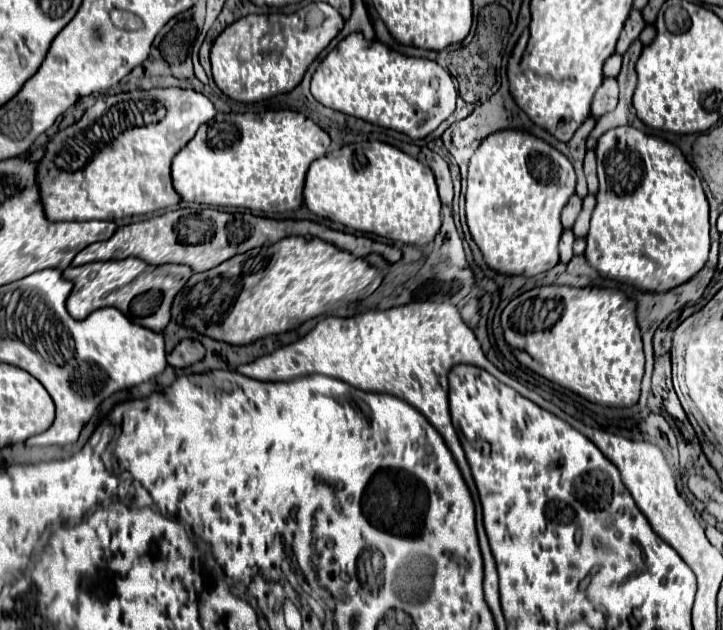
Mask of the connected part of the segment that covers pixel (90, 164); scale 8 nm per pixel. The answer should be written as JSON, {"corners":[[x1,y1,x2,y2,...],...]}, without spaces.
{"corners":[[171,87,171,89,129,91,129,93,109,95,107,99,99,99,93,107,89,107,89,109,85,111,85,115,83,115,77,123,61,129,61,131,57,131,57,133,53,135,53,139,47,143,47,149,45,149,43,159,37,163,37,185,39,185,39,197,41,197,41,201,43,201,45,217,47,217,49,221,91,221,91,219,115,221,115,219,121,219,121,217,145,215,145,213,153,213,153,211,157,211,157,209,165,209,165,207,177,205,177,203,179,203,179,195,175,193,175,189,173,189,173,185,171,185,171,171,169,171,171,161,173,161,173,157,181,151,181,147,187,145,187,143,193,139,193,135,195,135,195,131,199,129,199,125,207,123,207,121,213,119,213,117,215,117,215,107,213,107,213,103,211,103,205,95,201,95,201,93,193,91,193,89,175,89,175,87]]}

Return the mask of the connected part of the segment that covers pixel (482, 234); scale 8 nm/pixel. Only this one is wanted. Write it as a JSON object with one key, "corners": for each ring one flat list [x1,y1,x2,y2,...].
{"corners":[[499,131,499,133,493,133,491,137,487,137,481,147,475,151,475,155,471,157,469,161,469,177,467,177,467,225,469,225,469,231,471,231,471,237,473,241,479,245,481,253,483,253,483,259,487,265,491,265,491,269,495,269,497,273,503,273,503,275,523,275,523,277,533,277,533,275,539,275,543,271,549,271,551,267,555,267,559,263,559,237,561,237,561,209,567,205,569,197,575,193,575,171,573,171,573,165,569,163,569,159,561,153,557,153,551,145,547,145,545,141,533,137,531,133,525,133,525,131]]}

